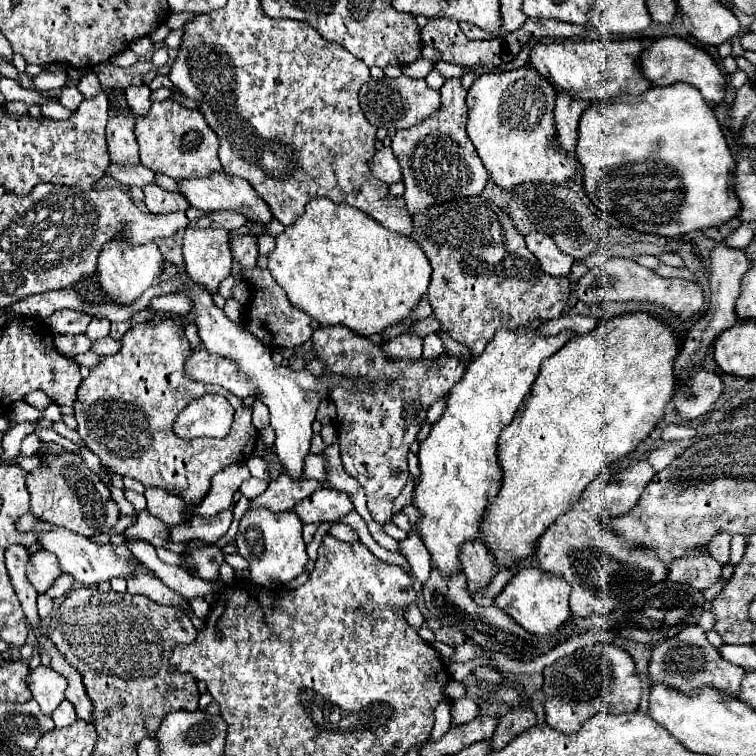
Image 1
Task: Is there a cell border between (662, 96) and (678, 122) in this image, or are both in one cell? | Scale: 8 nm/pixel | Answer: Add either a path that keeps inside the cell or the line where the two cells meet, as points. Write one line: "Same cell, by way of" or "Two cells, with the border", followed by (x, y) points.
Same cell, by way of (674, 107)

